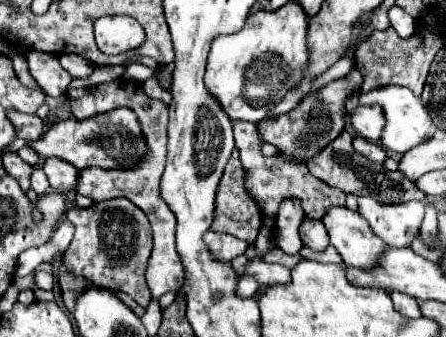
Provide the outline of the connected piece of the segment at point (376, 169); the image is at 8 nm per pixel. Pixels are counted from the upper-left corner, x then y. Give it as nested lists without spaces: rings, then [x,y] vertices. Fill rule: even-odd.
[[[342,132],[328,148],[324,148],[314,160],[308,162],[308,170],[314,178],[326,182],[332,188],[338,188],[346,194],[356,194],[356,196],[372,196],[382,204],[404,204],[410,200],[420,200],[424,194],[416,188],[414,182],[410,182],[402,172],[388,172],[382,164],[366,160],[362,154],[358,154],[352,148],[352,134]]]

